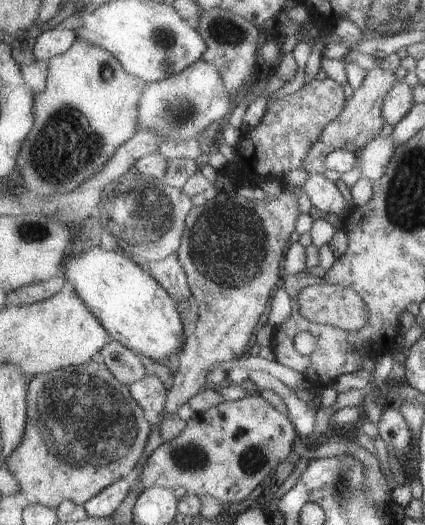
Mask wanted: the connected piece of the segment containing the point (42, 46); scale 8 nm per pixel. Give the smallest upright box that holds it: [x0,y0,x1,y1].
[34,28,79,62]

